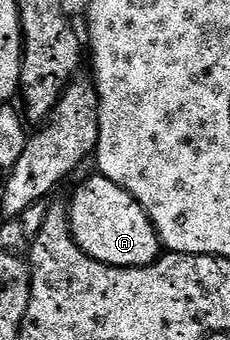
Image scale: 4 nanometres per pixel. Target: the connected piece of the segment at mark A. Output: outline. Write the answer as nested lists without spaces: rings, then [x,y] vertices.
[[[92,174],[69,203],[69,223],[75,245],[89,258],[108,268],[144,268],[161,255],[159,235],[147,211],[117,182]]]

